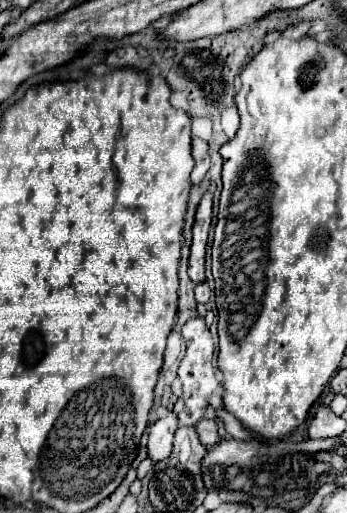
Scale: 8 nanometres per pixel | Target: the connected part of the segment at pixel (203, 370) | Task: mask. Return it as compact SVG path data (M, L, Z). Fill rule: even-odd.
M194 316L182 326L182 338L186 340L186 356L180 362L178 368L178 380L182 382L182 400L184 400L184 410L178 414L178 422L182 426L194 426L198 420L202 420L206 408L208 408L208 398L212 396L214 388L218 386L214 366L212 366L212 354L214 354L214 344L210 330L204 324L204 318Z

